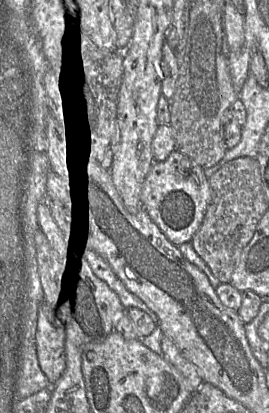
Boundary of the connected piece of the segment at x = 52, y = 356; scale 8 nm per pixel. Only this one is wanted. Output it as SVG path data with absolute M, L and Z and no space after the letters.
M44 302L38 310L36 351L40 368L54 385L66 367L66 330L56 314Z

